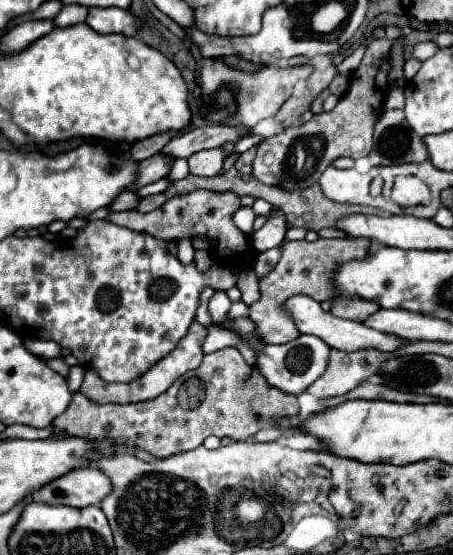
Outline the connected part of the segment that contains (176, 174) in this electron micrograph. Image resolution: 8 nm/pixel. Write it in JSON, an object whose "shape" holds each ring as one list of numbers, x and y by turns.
{"shape":[[177,158,175,164,173,164,173,168,171,168,171,172,169,172,169,178,171,178,171,180,181,180,181,178,185,178,187,174,189,174,187,160,185,160,185,158]]}

